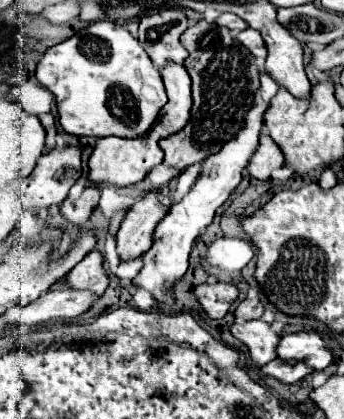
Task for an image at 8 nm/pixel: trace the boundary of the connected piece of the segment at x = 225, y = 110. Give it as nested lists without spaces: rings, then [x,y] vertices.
[[[199,20],[183,32],[181,42],[189,52],[183,66],[187,68],[193,80],[191,120],[181,132],[171,134],[169,138],[163,138],[159,142],[165,152],[163,162],[175,170],[199,164],[209,154],[217,154],[225,146],[225,142],[237,134],[237,130],[245,122],[249,106],[253,106],[253,94],[259,90],[261,74],[253,54],[249,54],[249,50],[245,50],[245,46],[237,42],[229,28]]]

